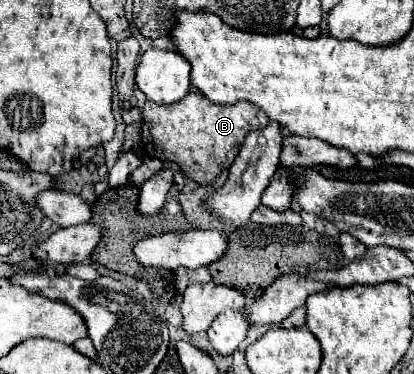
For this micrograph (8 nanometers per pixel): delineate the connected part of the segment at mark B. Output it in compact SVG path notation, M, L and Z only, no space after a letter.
M190 92L182 100L170 106L146 102L142 108L142 146L146 154L176 162L186 178L208 186L224 168L230 168L248 132L260 130L268 124L266 112L254 108L250 102L240 100L238 104L218 106L206 100L198 92Z

